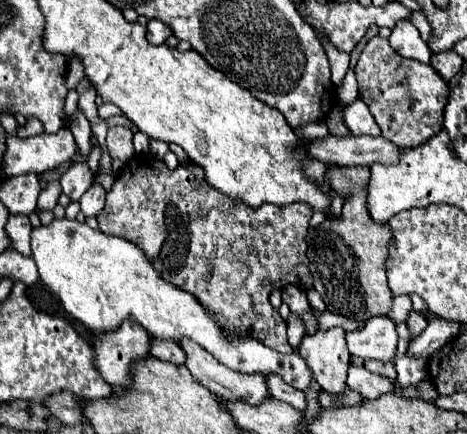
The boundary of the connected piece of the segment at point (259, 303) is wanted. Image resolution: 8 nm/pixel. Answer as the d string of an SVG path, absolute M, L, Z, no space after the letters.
M135 154L107 192L107 206L97 216L97 222L101 232L115 234L139 246L159 276L191 292L201 306L215 316L225 332L233 336L249 334L277 352L291 354L295 350L287 342L287 324L269 304L269 294L287 286L299 286L303 290L313 286L305 244L311 216L313 208L307 208L307 204L289 204L287 208L243 208L243 204L235 204L235 200L227 200L219 190L211 188L211 184L203 180L203 168L197 164L187 162L169 170L163 160L155 160L151 154Z

